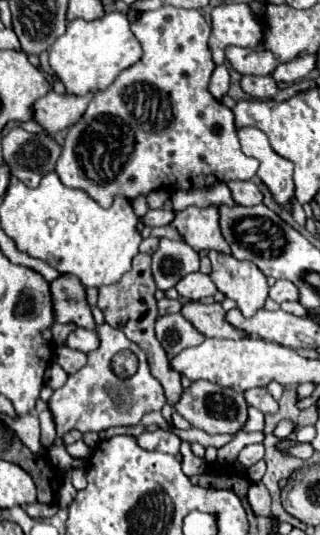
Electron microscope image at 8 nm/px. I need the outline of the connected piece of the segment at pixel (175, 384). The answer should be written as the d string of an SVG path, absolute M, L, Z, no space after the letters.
M136 254L132 260L132 270L126 272L118 282L108 284L108 286L100 286L98 292L100 292L98 308L104 312L106 322L110 326L116 326L118 330L122 330L132 342L136 342L146 352L152 376L162 384L166 402L170 406L174 406L180 400L184 388L180 384L180 374L176 374L176 370L170 370L166 352L154 334L154 322L158 318L158 310L156 310L156 300L154 300L156 286L154 286L152 272L150 272L150 254Z

